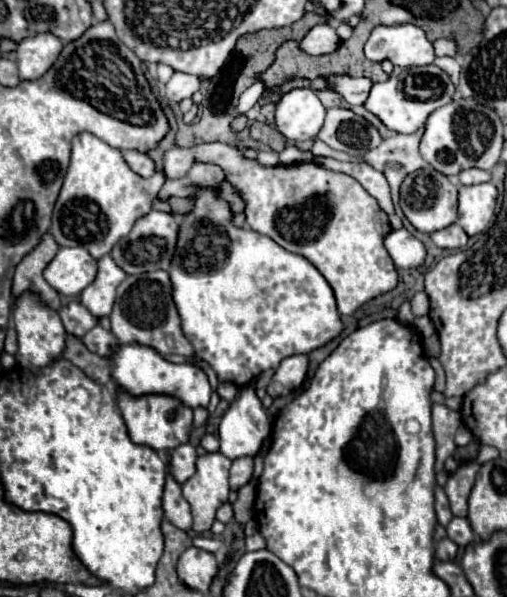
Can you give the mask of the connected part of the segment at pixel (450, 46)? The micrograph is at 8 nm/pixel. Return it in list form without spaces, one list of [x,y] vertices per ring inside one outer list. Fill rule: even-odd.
[[[437,39],[433,45],[435,45],[435,55],[437,57],[443,57],[443,55],[459,57],[457,51],[455,51],[455,43],[447,43],[447,39]]]

